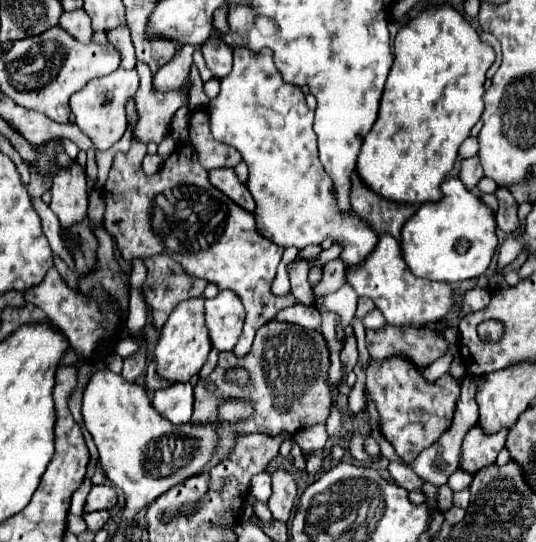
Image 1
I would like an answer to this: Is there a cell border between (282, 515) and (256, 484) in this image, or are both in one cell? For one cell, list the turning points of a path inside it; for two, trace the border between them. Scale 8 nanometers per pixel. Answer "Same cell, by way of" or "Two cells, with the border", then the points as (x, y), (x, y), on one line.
Two cells, with the border (267, 505), (267, 501), (269, 501), (269, 497), (271, 497), (271, 493), (273, 492), (271, 475), (269, 471)

